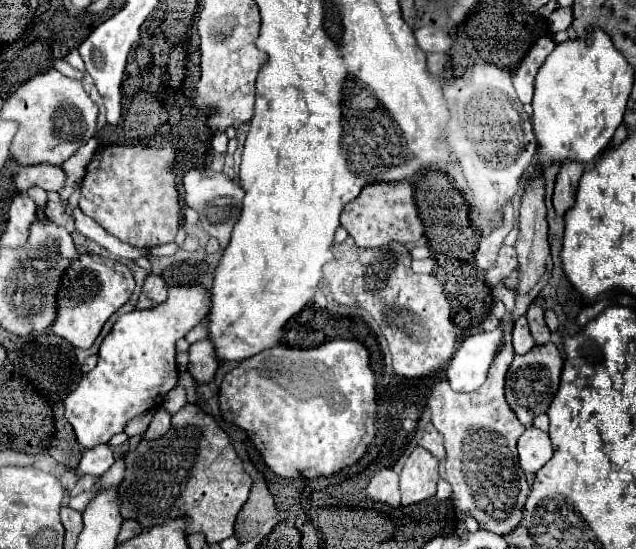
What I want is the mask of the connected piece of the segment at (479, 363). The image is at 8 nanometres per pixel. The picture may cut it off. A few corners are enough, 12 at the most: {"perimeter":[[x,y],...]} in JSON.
{"perimeter":[[504,328],[468,336],[446,368],[472,392],[502,346]]}

